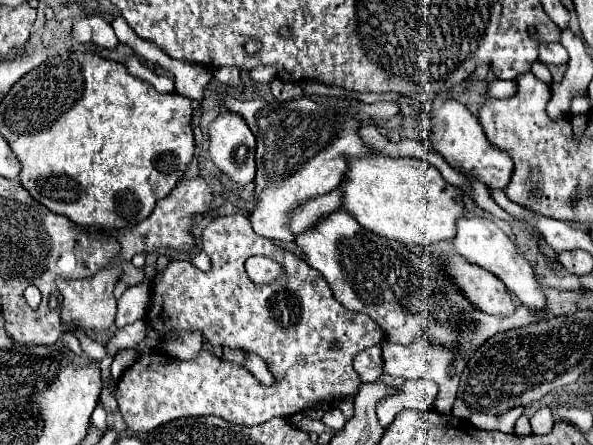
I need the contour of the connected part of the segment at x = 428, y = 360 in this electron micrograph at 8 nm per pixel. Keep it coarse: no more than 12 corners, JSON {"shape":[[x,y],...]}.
{"shape":[[429,336],[381,342],[383,370],[439,386],[449,414],[467,358]]}

